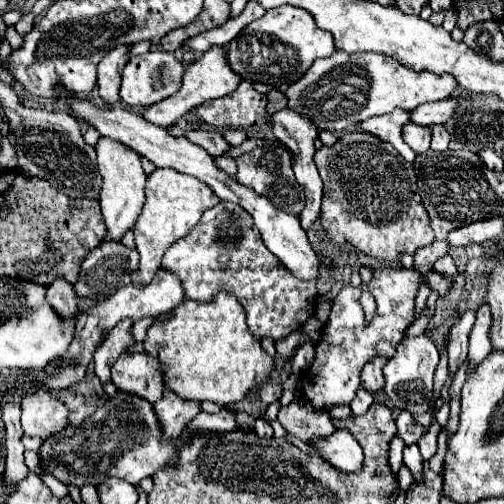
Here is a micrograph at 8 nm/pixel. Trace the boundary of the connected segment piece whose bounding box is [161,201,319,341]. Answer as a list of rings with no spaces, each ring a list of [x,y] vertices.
[[[221,201],[217,207],[205,211],[201,221],[197,223],[197,227],[193,227],[183,239],[179,239],[177,243],[173,243],[167,249],[161,267],[175,273],[181,279],[187,299],[203,303],[210,302],[221,289],[233,293],[247,311],[249,331],[259,339],[271,337],[271,339],[277,341],[277,339],[287,337],[289,333],[297,331],[299,327],[303,327],[303,323],[311,317],[311,307],[317,305],[317,297],[319,297],[315,283],[299,281],[263,245],[259,231],[253,227],[251,215],[245,209],[241,209],[237,203],[227,203],[227,201]]]

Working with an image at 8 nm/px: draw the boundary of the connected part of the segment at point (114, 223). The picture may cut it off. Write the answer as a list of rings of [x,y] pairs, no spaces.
[[[99,137],[97,145],[97,163],[99,163],[99,173],[103,177],[103,189],[101,189],[101,211],[103,211],[103,219],[107,223],[107,237],[105,241],[121,241],[121,235],[127,229],[133,229],[141,207],[145,203],[145,181],[147,175],[141,167],[141,155],[137,155],[137,151],[133,151],[131,147],[125,147],[123,143],[117,143],[109,137]]]

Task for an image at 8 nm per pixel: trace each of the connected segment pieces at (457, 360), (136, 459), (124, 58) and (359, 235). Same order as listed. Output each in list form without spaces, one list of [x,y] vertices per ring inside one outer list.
[[[469,309],[461,315],[459,323],[451,329],[451,335],[449,335],[449,371],[457,371],[465,359],[467,359],[467,343],[469,343],[469,331],[473,329],[473,323],[475,323],[475,311]]]
[[[117,391],[117,395],[107,399],[93,415],[89,415],[89,419],[85,419],[85,423],[81,423],[79,427],[67,425],[57,435],[45,439],[39,455],[43,465],[51,469],[53,475],[63,483],[73,483],[77,487],[91,483],[97,487],[107,477],[119,477],[131,485],[137,485],[141,479],[153,477],[153,473],[163,467],[177,467],[179,449],[195,433],[207,433],[207,431],[227,433],[233,429],[237,429],[235,413],[221,411],[211,415],[201,411],[177,439],[165,439],[159,427],[159,419],[153,411],[153,405],[141,399],[139,395]]]
[[[115,47],[99,63],[97,87],[99,87],[99,95],[107,103],[117,103],[119,101],[121,71],[123,71],[125,63],[129,61],[129,51],[131,51],[131,47]]]
[[[353,131],[337,139],[333,147],[323,147],[315,153],[315,163],[319,175],[325,183],[323,189],[323,207],[321,207],[321,225],[327,233],[329,243],[341,247],[357,247],[365,255],[399,261],[401,253],[415,253],[417,249],[431,245],[435,235],[429,225],[429,215],[417,193],[417,177],[413,163],[405,163],[399,151],[381,139],[373,139],[365,131]]]

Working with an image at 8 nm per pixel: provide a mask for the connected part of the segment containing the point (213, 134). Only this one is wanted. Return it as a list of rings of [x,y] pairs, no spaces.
[[[189,131],[185,133],[185,137],[195,143],[195,145],[201,145],[203,149],[207,149],[209,155],[213,157],[221,157],[225,155],[225,151],[229,151],[229,143],[223,139],[221,133],[217,131]]]

